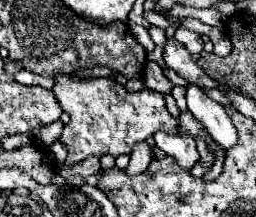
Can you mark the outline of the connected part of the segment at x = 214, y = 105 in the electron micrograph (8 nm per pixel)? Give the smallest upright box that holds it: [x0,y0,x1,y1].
[186,86,238,150]

